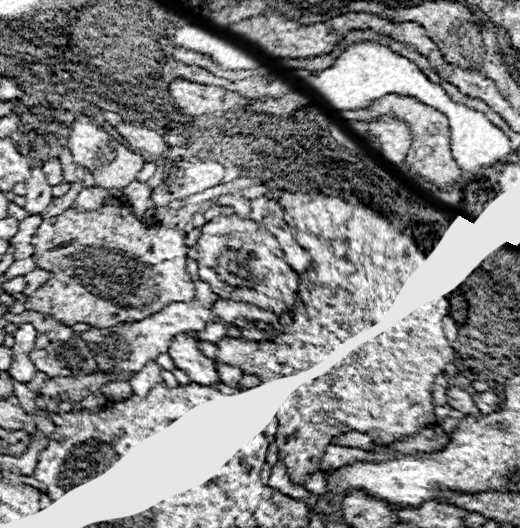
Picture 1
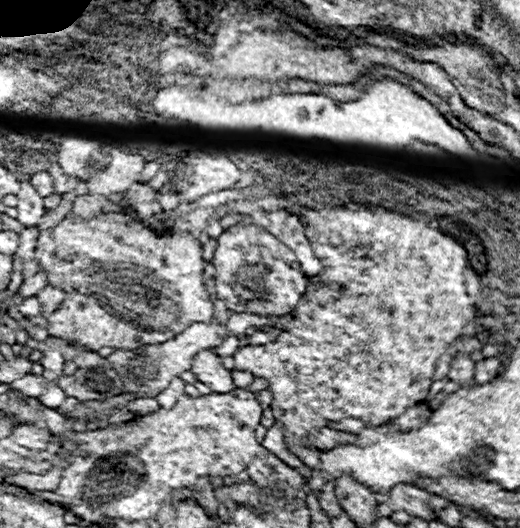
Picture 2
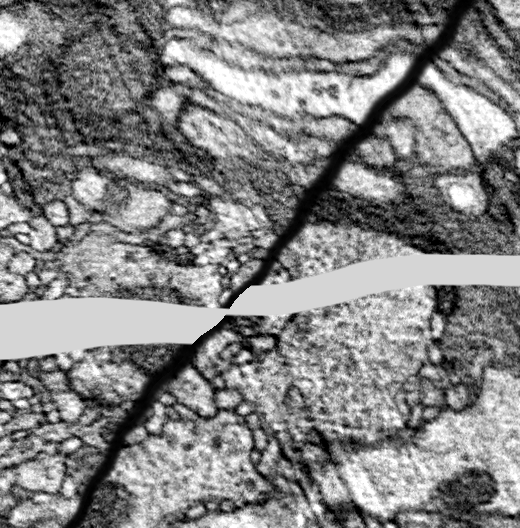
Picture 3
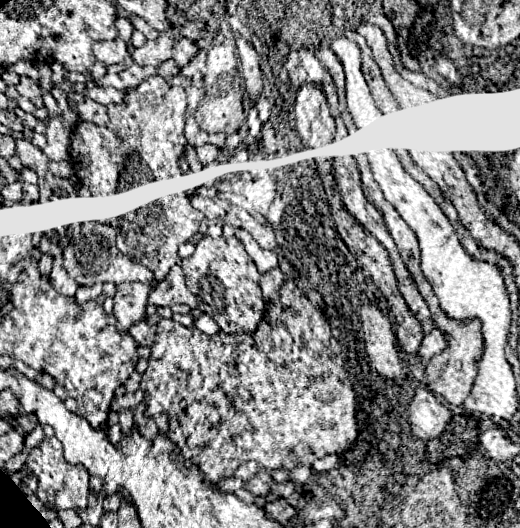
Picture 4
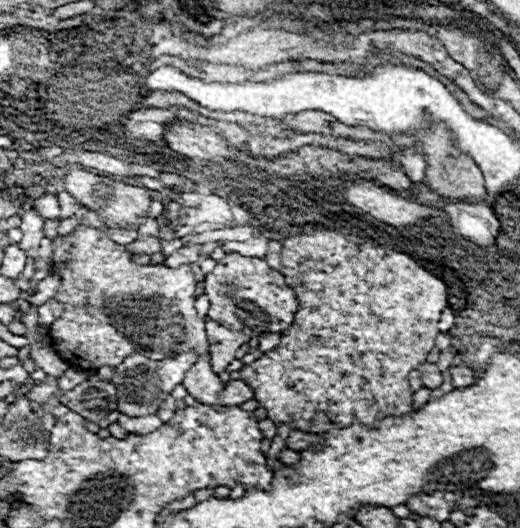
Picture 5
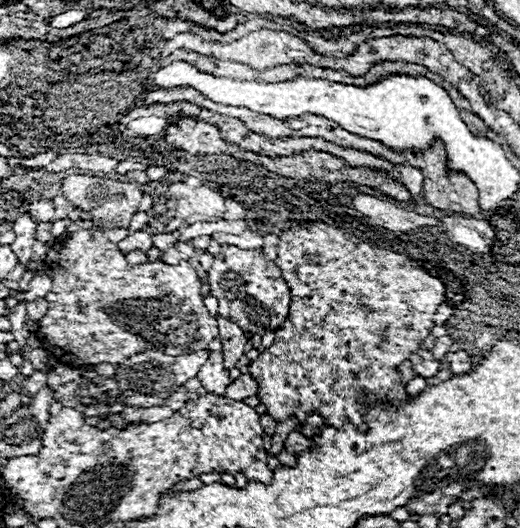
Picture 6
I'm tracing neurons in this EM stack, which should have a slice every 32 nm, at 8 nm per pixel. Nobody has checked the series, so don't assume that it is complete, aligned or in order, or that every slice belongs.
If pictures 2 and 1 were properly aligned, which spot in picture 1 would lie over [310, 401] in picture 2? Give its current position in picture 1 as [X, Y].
[312, 416]

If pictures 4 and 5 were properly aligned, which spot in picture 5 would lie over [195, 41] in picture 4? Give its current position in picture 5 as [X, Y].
[45, 192]

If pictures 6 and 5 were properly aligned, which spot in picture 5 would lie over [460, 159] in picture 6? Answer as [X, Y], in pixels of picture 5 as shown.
[462, 144]

